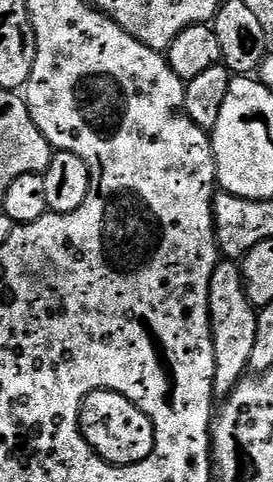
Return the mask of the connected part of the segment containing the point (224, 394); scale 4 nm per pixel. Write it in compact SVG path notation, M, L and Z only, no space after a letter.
M220 261L213 269L213 277L209 281L209 313L215 354L215 399L222 401L231 396L235 386L248 374L249 356L257 333L257 309L245 293L243 272L238 262Z

